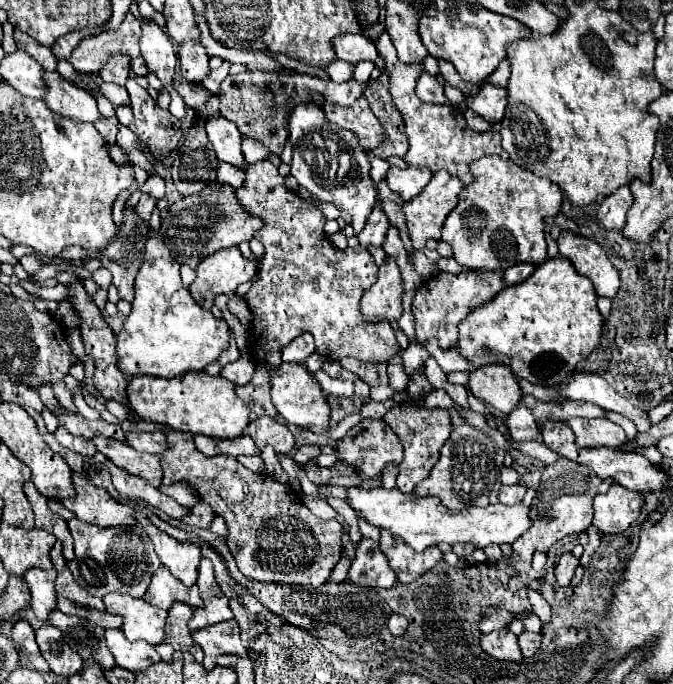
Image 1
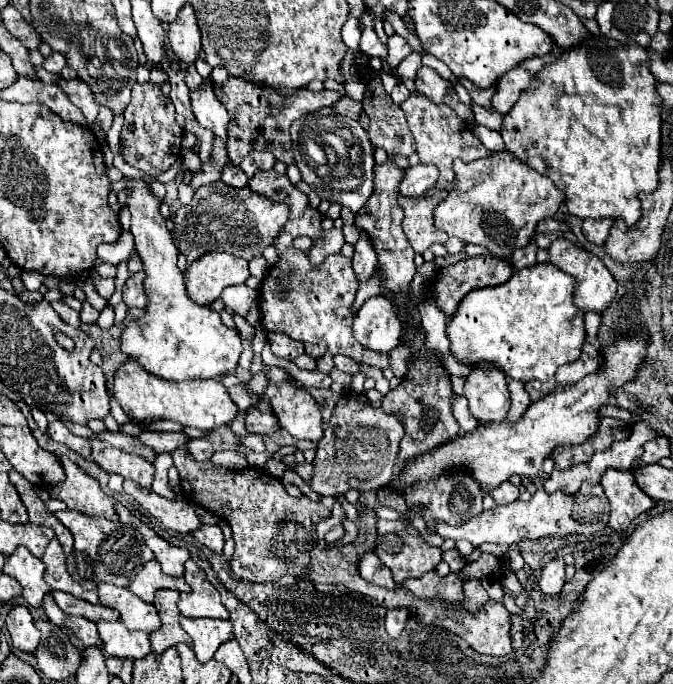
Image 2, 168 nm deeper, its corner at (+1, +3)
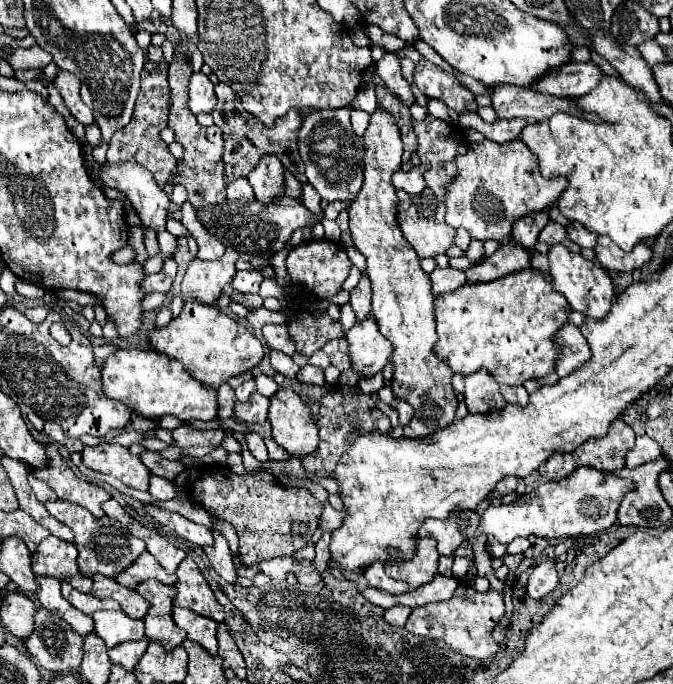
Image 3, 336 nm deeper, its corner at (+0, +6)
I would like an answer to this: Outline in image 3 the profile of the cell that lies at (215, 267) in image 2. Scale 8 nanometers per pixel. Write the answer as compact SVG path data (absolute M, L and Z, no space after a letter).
M226 250L220 260L194 258L182 280L182 296L194 298L202 304L214 304L222 288L236 274L236 252Z

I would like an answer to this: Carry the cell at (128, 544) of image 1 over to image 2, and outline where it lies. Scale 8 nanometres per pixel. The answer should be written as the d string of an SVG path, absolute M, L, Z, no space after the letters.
M71 509L57 511L55 517L73 533L75 549L67 557L67 571L83 589L97 589L97 583L103 581L117 587L129 587L139 569L143 569L143 565L155 557L151 549L143 545L143 537L139 537L139 531L131 525L123 525L121 521L89 517Z

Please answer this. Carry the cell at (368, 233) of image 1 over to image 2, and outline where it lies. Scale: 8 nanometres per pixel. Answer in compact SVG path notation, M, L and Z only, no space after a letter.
M361 237L355 245L353 269L355 269L359 283L369 281L375 273L375 251L371 251L371 241L367 241L365 237Z

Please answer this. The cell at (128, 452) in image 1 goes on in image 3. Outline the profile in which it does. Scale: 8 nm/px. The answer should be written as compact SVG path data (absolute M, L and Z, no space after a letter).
M98 444L98 446L84 446L82 462L102 474L112 474L124 484L148 490L150 486L150 470L142 464L138 456L132 456L128 448L120 444Z

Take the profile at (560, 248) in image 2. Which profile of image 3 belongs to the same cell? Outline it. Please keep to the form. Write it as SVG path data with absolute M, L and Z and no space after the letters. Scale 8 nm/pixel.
M552 244L548 260L550 260L550 276L554 280L554 288L568 300L572 310L578 310L586 318L594 320L600 320L610 312L610 306L614 302L614 284L610 274L602 266L598 268L582 254L568 250L564 244Z

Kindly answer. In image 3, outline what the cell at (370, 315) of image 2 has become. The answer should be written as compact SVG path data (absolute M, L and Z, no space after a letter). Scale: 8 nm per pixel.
M366 316L346 332L350 344L350 358L356 372L362 376L374 376L392 358L394 346L384 338L376 326L376 320Z

